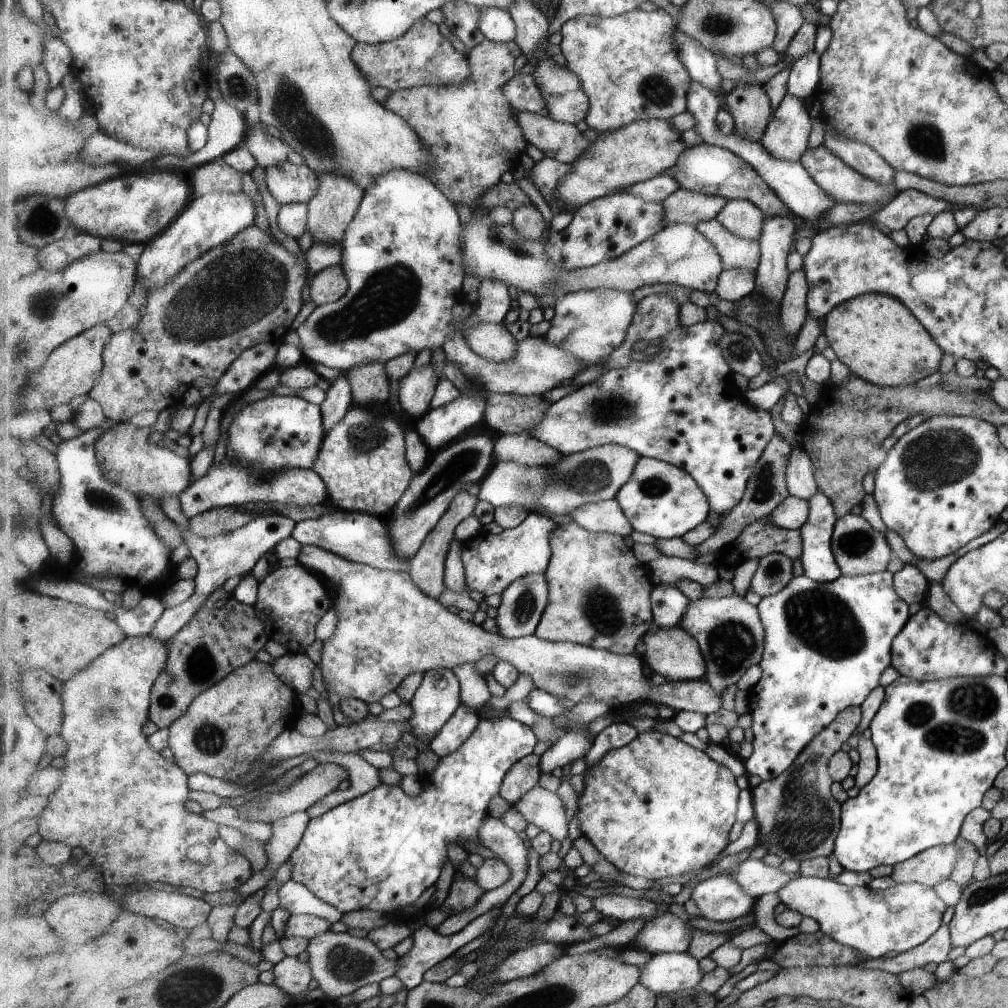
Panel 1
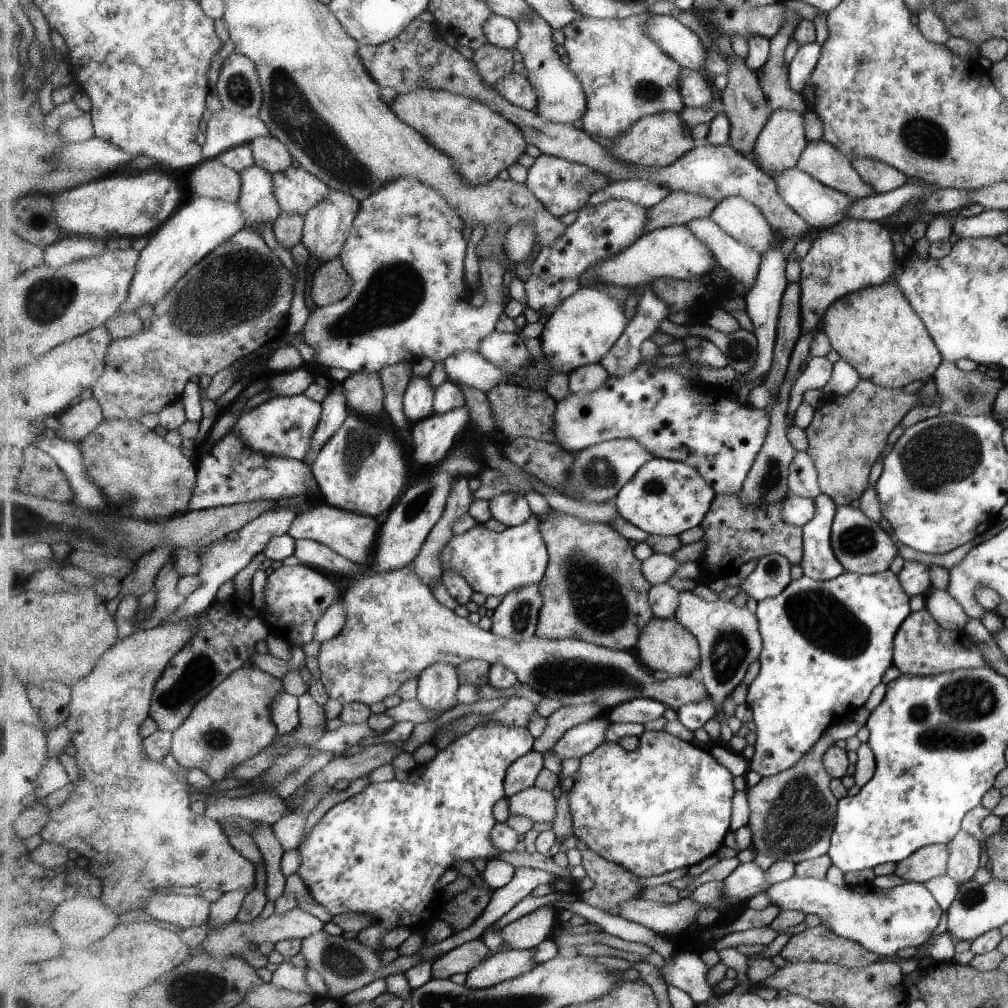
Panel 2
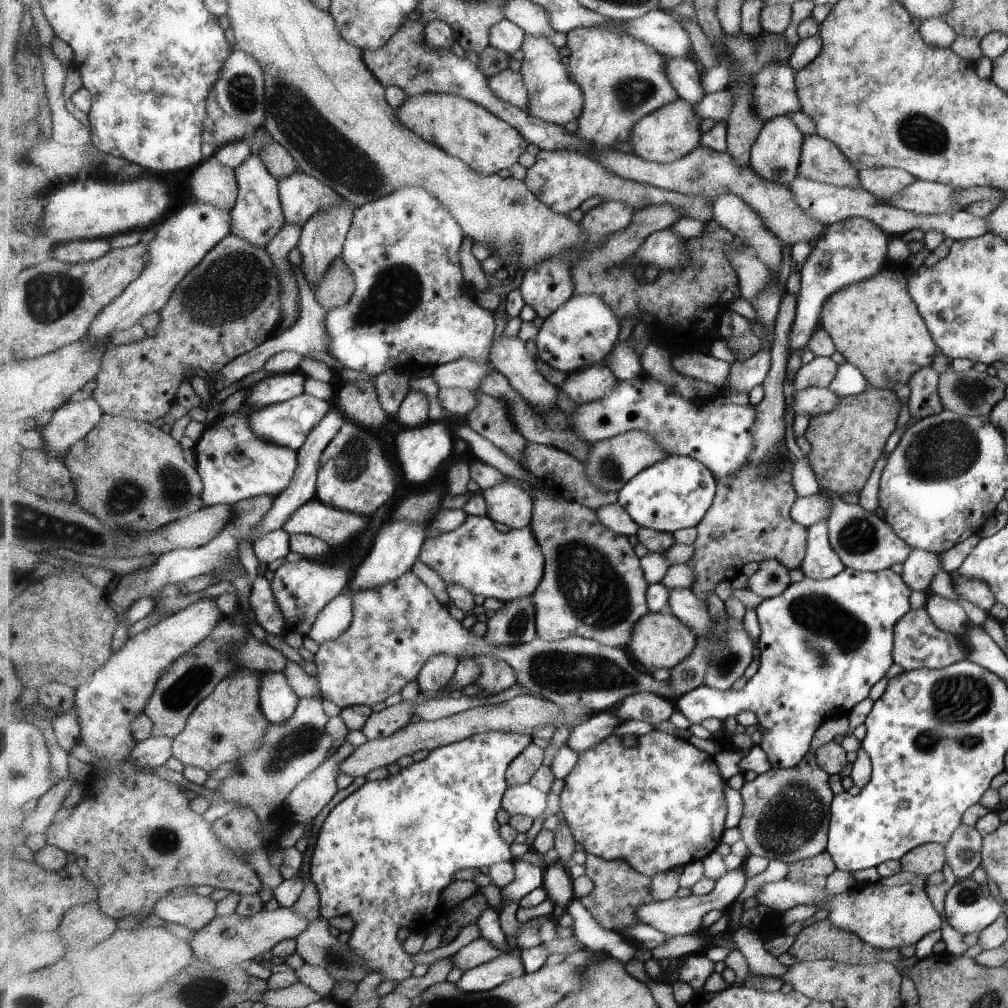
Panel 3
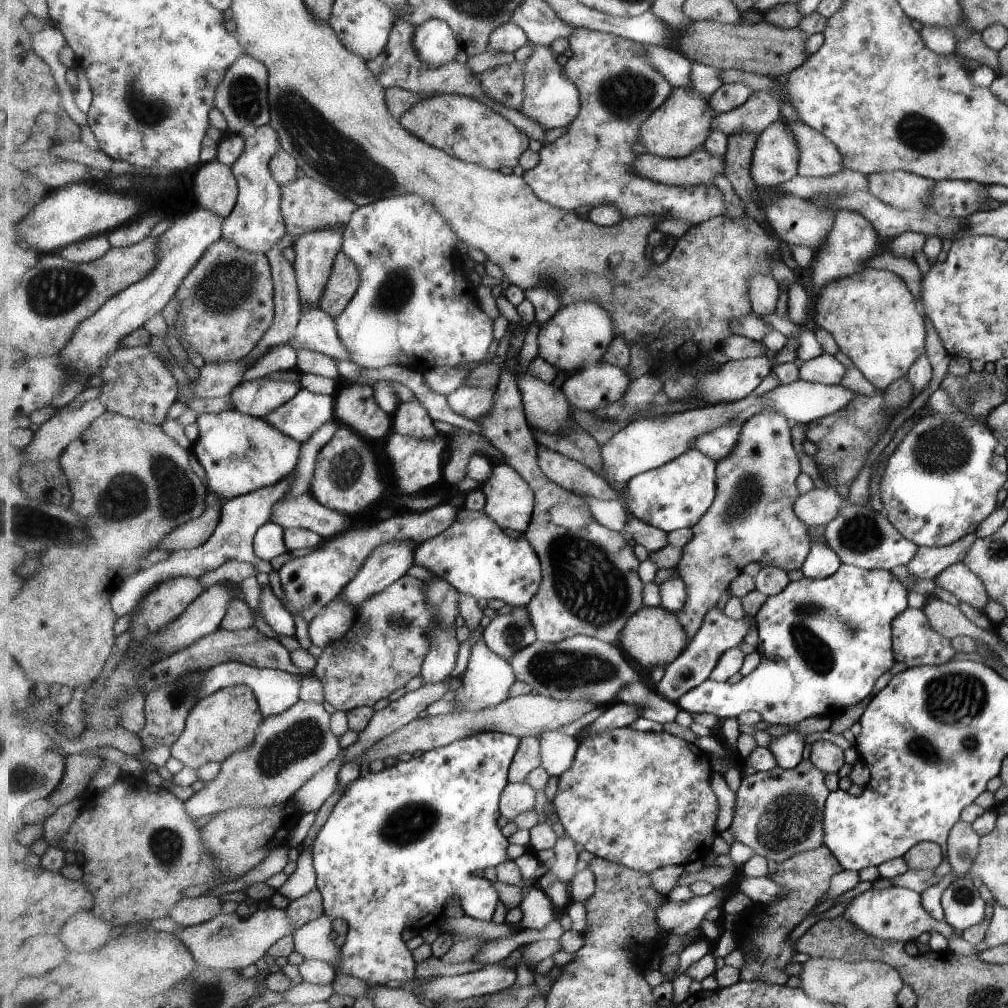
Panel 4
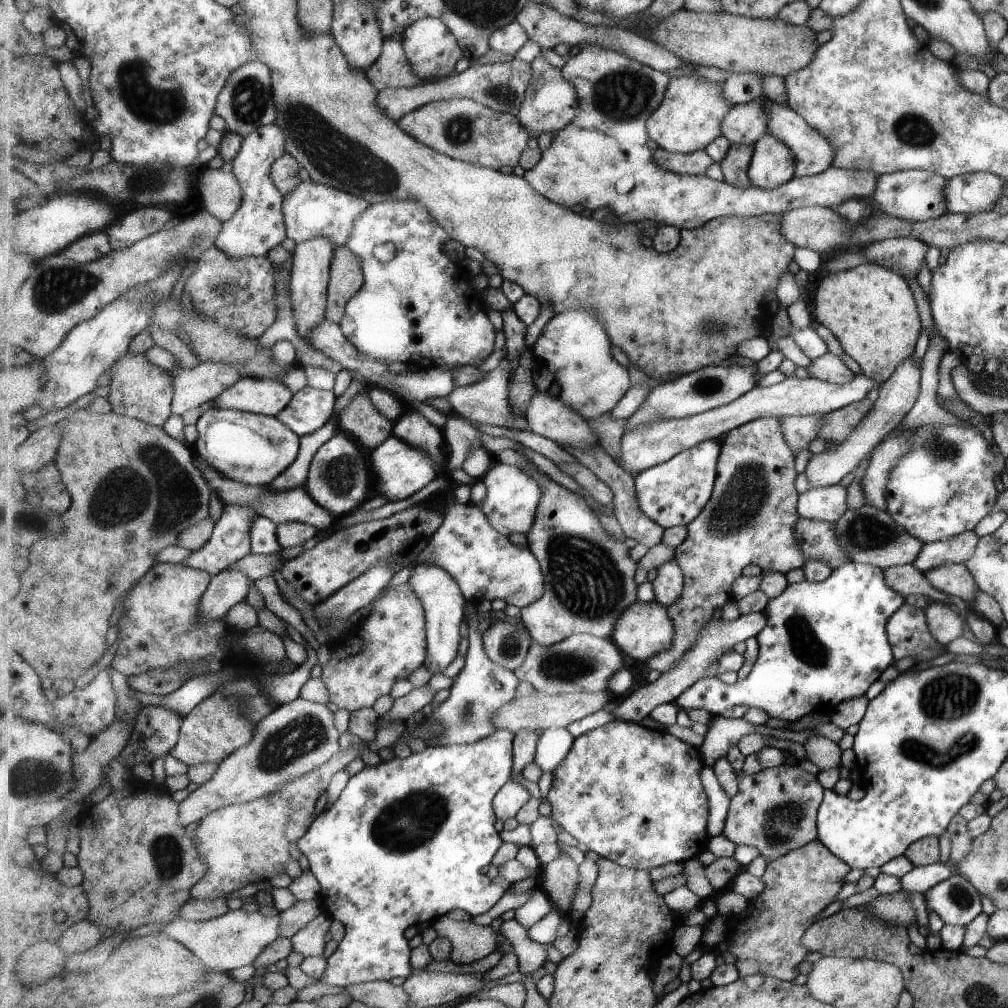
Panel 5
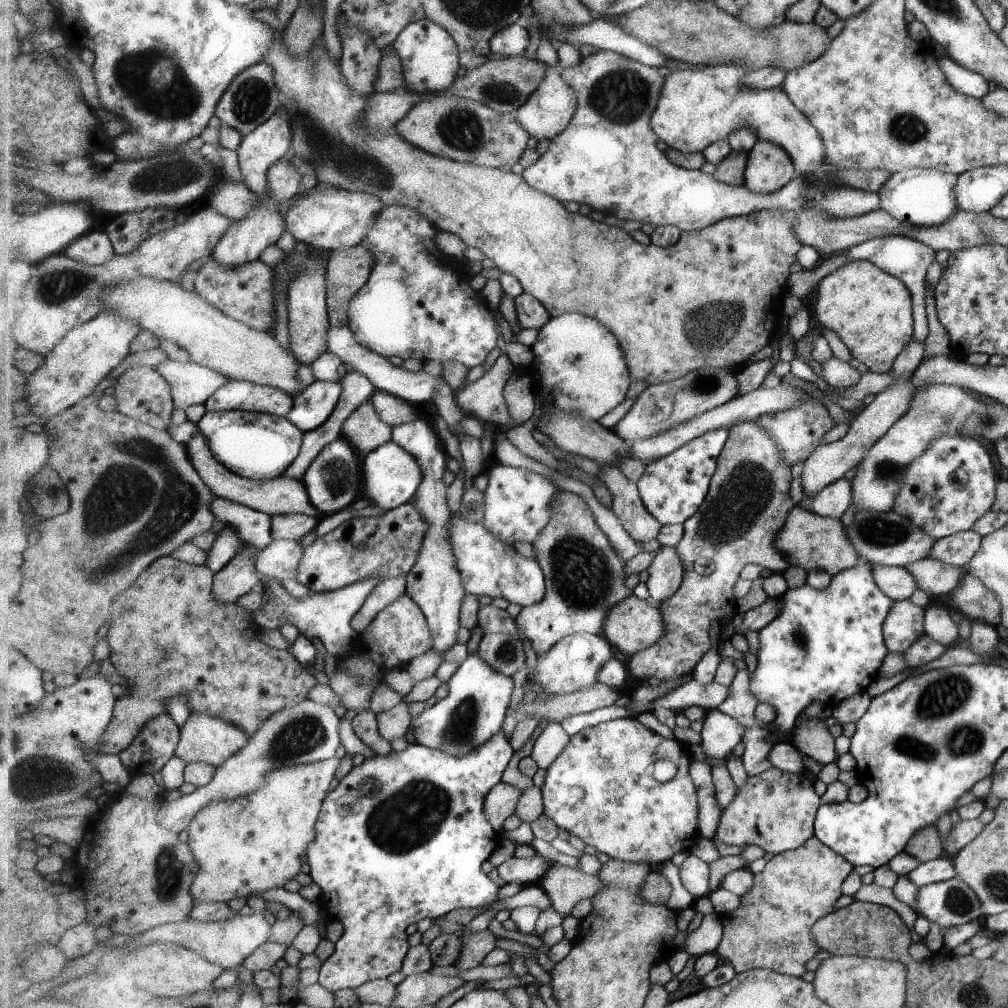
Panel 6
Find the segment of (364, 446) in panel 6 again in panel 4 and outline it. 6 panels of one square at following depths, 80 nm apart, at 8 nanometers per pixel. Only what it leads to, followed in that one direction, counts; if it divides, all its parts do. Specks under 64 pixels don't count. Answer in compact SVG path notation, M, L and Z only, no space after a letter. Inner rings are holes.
M359 382L347 383L336 392L335 397L335 418L342 424L351 426L373 442L391 435L394 418L375 400L373 386Z

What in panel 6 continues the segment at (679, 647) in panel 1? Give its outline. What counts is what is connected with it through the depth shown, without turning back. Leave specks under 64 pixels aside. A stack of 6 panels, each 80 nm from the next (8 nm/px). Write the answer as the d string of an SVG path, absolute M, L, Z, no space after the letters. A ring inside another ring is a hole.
M631 594L631 596L627 596L627 600L619 602L615 608L611 608L611 612L607 614L607 620L605 620L603 635L623 658L628 659L637 652L651 648L653 644L659 644L659 640L665 636L665 632L667 632L667 624L663 620L663 612L661 612L659 604Z

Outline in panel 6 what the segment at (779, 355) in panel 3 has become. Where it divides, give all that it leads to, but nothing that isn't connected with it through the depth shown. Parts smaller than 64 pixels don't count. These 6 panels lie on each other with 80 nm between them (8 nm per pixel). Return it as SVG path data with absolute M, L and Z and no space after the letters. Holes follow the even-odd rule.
M746 422L729 432L707 500L684 523L685 536L676 547L685 576L681 588L659 603L667 632L659 644L625 659L635 677L646 682L654 676L661 682L693 674L701 658L713 648L713 622L719 621L722 630L724 621L738 614L738 600L732 590L741 570L750 563L772 573L784 573L794 566L789 556L777 548L789 512L797 506L791 496L791 481L791 464L781 456L779 444L761 422Z

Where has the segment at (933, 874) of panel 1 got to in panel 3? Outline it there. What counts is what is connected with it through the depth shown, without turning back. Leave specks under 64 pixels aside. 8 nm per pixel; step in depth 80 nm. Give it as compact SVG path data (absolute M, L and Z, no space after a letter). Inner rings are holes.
M937 843L920 844L907 851L899 862L901 871L927 878L931 873L941 870L945 862L944 846Z

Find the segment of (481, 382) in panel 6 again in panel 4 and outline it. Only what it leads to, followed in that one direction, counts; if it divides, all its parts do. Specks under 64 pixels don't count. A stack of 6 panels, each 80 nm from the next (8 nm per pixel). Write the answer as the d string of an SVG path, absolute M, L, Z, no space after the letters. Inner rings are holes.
M468 385L447 395L448 404L464 418L477 421L487 416L495 406L496 388L480 388Z

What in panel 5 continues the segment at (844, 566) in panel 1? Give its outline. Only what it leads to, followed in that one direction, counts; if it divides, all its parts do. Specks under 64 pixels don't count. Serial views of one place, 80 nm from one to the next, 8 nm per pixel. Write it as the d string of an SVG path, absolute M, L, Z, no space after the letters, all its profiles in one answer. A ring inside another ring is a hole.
M868 505L855 510L846 509L842 517L833 522L833 536L839 548L847 554L849 561L867 564L883 571L898 565L913 564L925 547L921 540L910 536L901 526L895 525L889 513Z

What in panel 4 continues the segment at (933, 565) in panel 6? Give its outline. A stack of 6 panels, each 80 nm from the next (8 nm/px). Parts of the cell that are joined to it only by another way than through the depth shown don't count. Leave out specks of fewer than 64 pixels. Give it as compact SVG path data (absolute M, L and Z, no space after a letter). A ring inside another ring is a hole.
M955 562L950 567L943 568L932 582L943 590L951 592L960 602L970 608L983 610L987 606L987 592L983 582L974 576L962 562Z

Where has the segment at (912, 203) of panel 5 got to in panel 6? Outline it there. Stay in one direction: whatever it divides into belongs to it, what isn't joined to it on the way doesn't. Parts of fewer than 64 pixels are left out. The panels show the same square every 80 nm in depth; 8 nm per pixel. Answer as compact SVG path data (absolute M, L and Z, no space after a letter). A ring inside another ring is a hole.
M903 169L889 174L889 178L879 186L877 196L882 204L881 209L895 220L914 226L937 226L958 212L954 197L955 180L955 174L933 169Z

